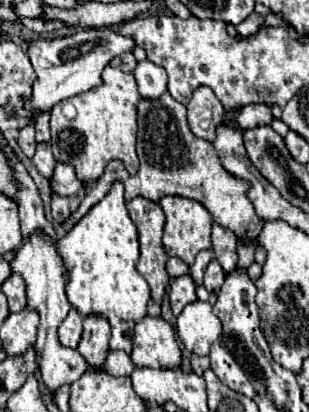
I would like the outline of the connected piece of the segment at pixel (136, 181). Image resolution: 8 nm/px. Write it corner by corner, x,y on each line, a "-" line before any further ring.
165,93
159,99
141,99
139,103
139,135
137,135
137,155
141,161
141,169
135,177
125,173
121,167
107,165
103,177
95,183
89,195
81,201
79,209
75,211
75,217
69,217
61,227
69,231
95,203
101,201
101,197
109,191
113,181
121,181
125,187
125,197
127,201
135,197
145,197
145,199
159,199
163,195
179,195
187,199
199,201
207,211
211,213
213,221
229,227
237,237
257,237
263,231
265,221
255,213
255,207
247,195
249,191
249,181
239,179
231,175
219,161
215,147
199,139
191,133
185,117
185,105
175,101
169,93

